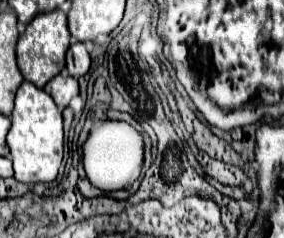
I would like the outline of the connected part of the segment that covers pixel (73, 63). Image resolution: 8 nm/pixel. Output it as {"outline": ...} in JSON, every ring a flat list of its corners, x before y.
{"outline":[[73,43,67,51,67,69,69,73,79,79,81,75,85,75,91,67,91,59,89,59,89,53,85,49,83,43]]}

